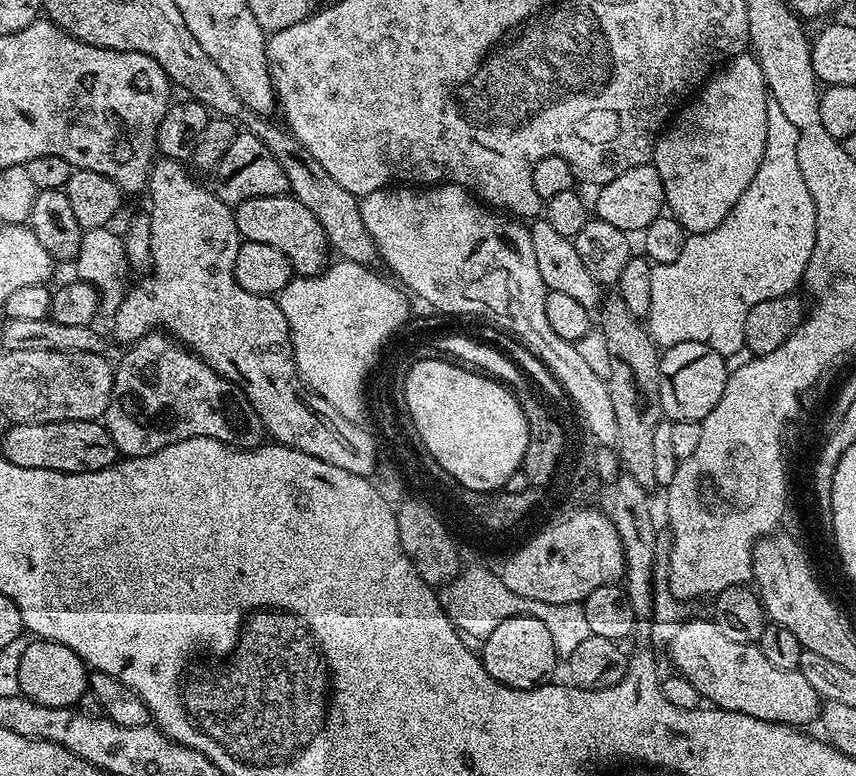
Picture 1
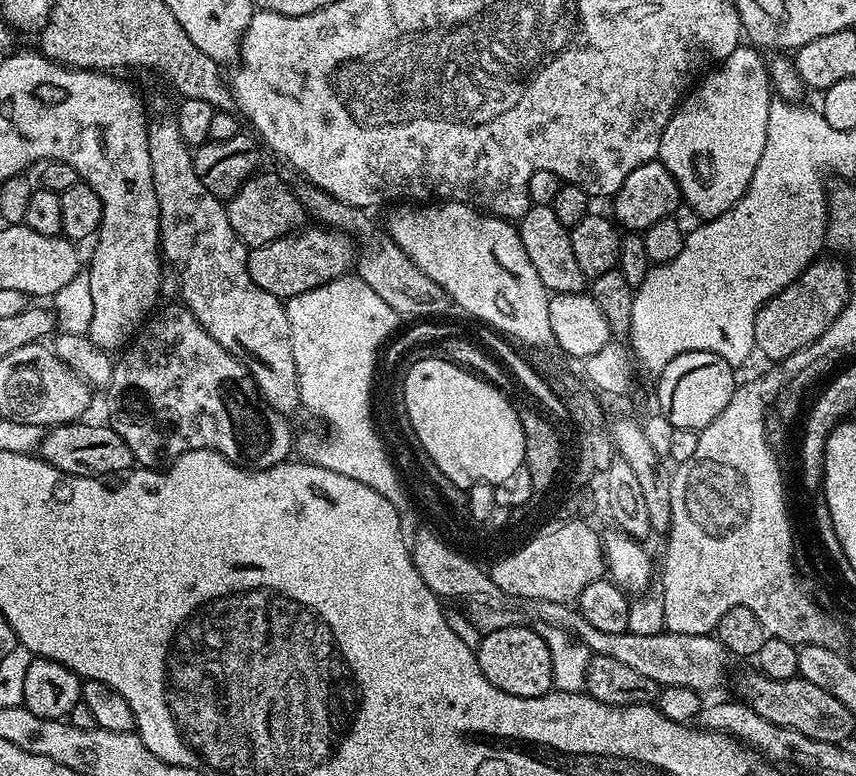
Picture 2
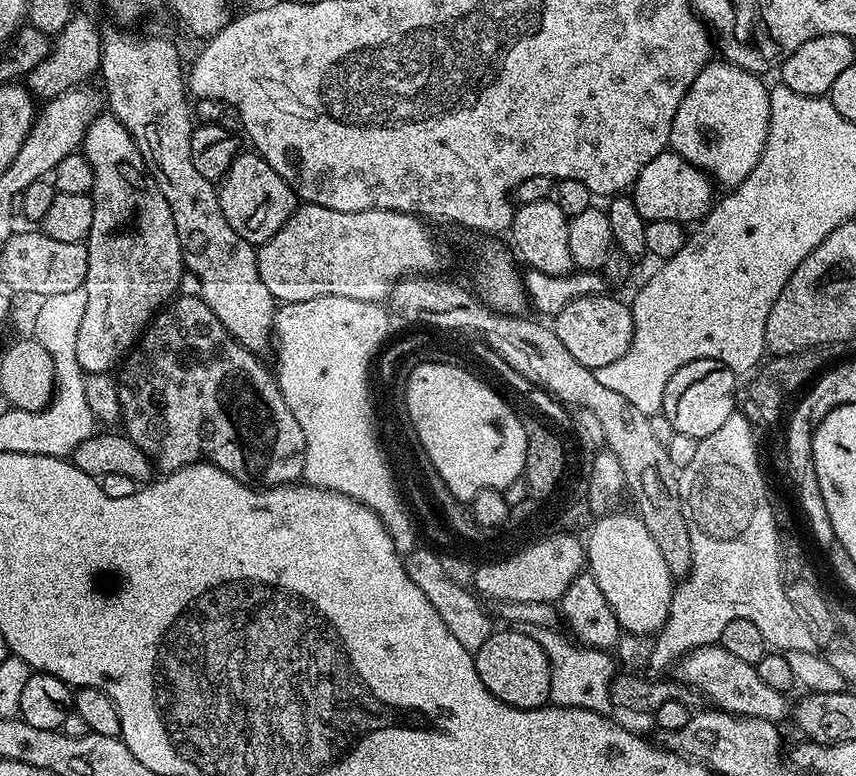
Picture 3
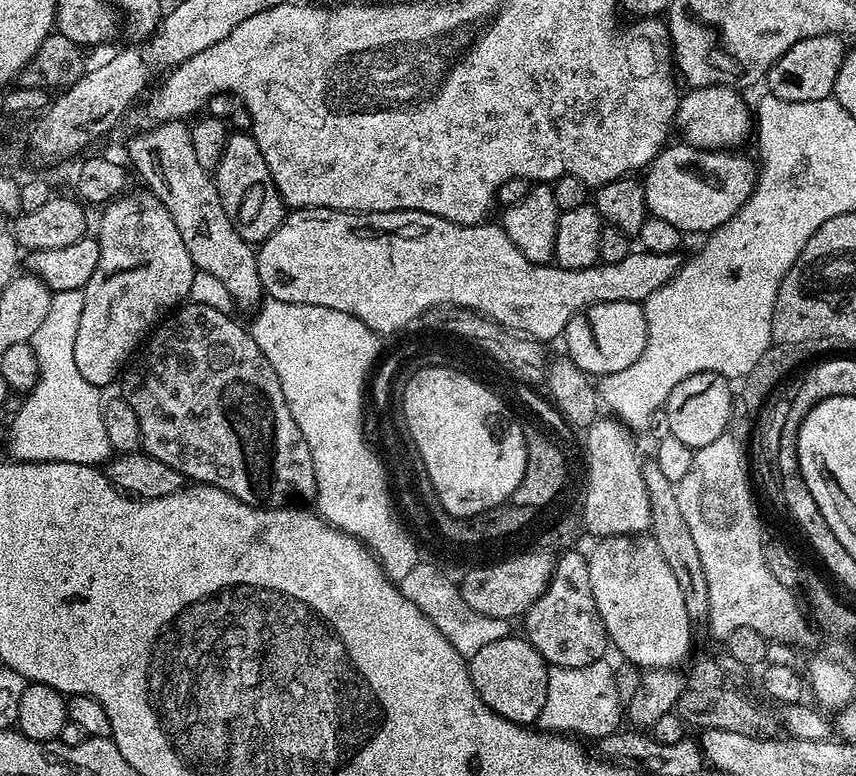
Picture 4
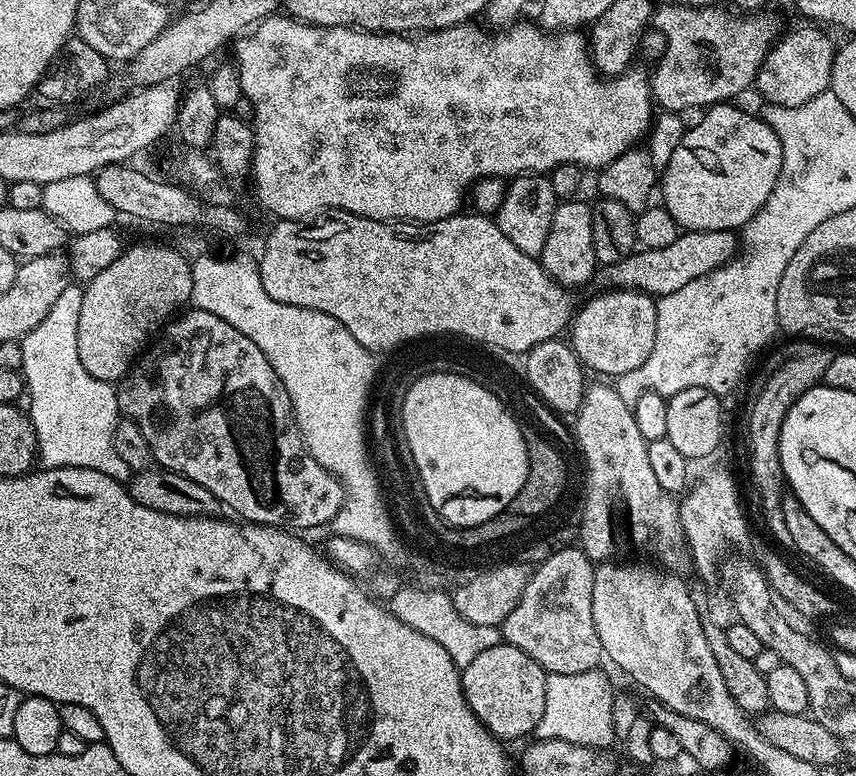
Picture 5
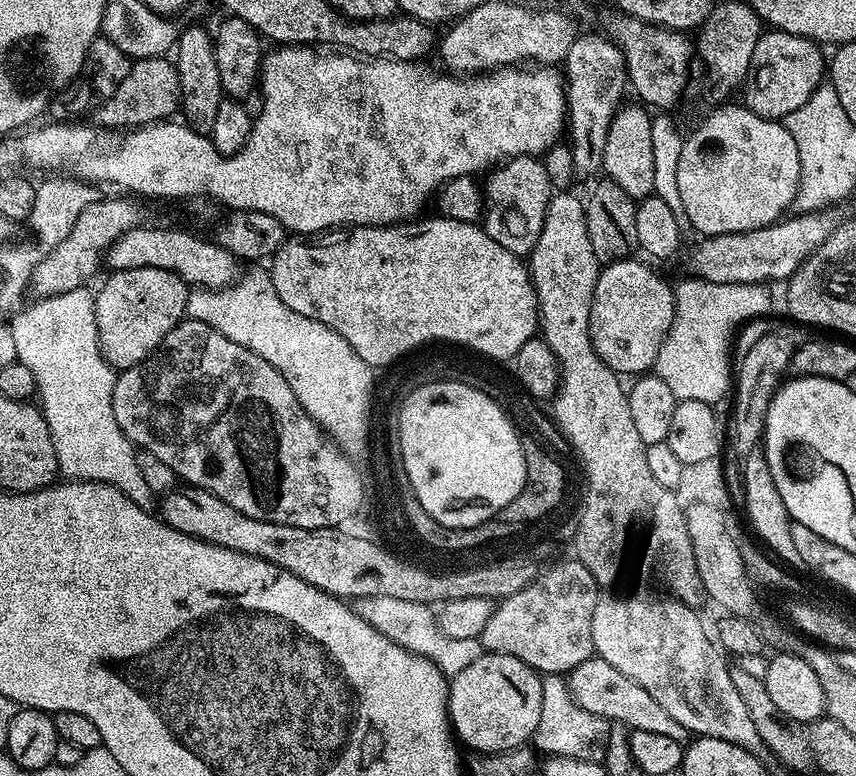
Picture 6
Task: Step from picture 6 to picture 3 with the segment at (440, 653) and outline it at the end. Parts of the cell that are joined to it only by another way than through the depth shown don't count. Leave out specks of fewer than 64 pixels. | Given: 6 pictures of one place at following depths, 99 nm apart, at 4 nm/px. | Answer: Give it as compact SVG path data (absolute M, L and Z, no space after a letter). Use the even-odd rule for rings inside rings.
M417 546L413 552L403 557L404 569L409 574L411 581L429 599L430 604L438 610L442 622L450 630L454 638L461 642L464 649L475 652L480 649L486 638L492 635L494 624L491 617L480 608L481 601L469 590L469 592L456 581L452 580L443 566L445 564L441 557L430 547Z

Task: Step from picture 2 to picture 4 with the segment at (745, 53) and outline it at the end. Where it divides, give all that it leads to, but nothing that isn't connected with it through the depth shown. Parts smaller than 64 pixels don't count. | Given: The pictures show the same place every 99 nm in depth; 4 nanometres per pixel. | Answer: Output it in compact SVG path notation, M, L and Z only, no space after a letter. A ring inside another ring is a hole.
M711 84L705 88L693 88L685 91L680 98L680 108L676 111L678 132L682 135L683 143L693 144L696 148L711 148L713 150L736 150L741 147L744 139L751 137L754 132L754 112L743 100L741 93L735 88L727 88L725 84Z

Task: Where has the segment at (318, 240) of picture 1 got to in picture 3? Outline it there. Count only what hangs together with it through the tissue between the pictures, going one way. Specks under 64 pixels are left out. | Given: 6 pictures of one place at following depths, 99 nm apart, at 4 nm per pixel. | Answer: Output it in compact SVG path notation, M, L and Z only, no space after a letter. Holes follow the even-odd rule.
M255 150L247 151L241 151L233 156L232 165L227 176L219 181L218 195L222 206L222 214L226 214L226 222L230 222L233 230L246 243L259 246L266 243L270 238L274 238L274 234L278 234L278 230L282 230L284 223L291 218L298 207L298 197L295 190L265 162L263 156L260 156Z

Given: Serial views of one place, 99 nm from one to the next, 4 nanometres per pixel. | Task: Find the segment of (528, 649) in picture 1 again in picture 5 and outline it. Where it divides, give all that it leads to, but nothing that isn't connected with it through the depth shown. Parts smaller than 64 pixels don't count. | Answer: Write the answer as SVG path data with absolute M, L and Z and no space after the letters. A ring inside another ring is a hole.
M501 642L483 650L474 662L462 669L460 681L470 710L491 736L509 742L535 733L542 719L542 709L546 707L548 676L530 654L522 654L518 646Z

